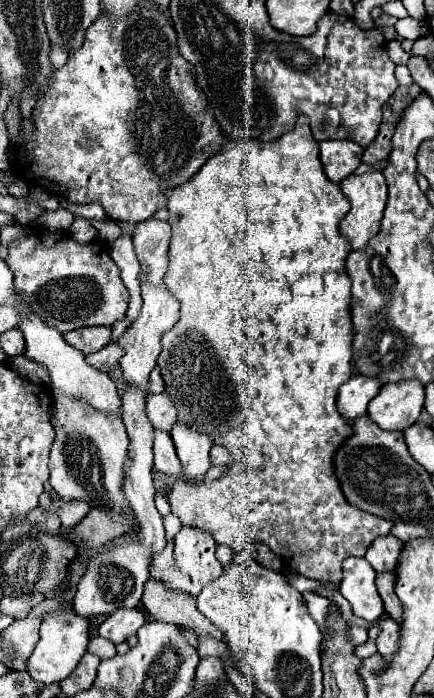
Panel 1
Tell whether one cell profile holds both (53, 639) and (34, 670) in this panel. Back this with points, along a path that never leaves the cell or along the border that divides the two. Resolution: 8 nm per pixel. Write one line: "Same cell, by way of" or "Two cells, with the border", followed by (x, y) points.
Same cell, by way of (43, 660)

